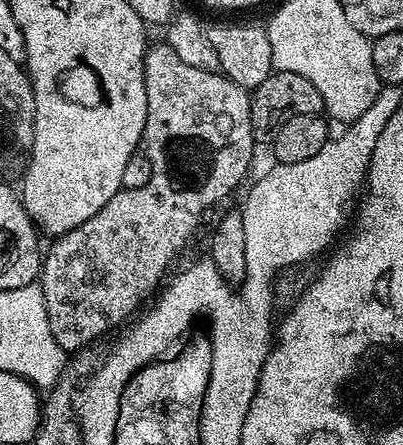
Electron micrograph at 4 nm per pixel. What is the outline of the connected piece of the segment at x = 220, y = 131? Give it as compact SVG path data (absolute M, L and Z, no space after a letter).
M166 42L152 43L148 47L143 59L143 73L145 74L147 117L145 118L145 130L141 144L144 149L149 150L152 177L149 178L149 182L145 186L141 186L139 189L123 188L117 194L113 194L113 198L109 198L109 202L105 202L105 206L101 206L101 210L97 210L97 214L93 214L93 218L89 218L89 222L81 222L81 226L77 226L66 232L64 236L58 237L52 243L55 245L48 252L46 249L41 260L41 271L37 280L43 290L45 310L49 314L49 330L53 330L53 338L57 338L57 346L61 346L63 351L68 354L82 353L79 352L82 348L89 347L94 340L101 339L106 332L113 331L118 324L124 323L123 325L126 325L152 299L151 291L155 287L158 289L164 283L163 275L166 274L167 267L174 262L175 255L190 242L191 235L194 234L195 227L198 226L199 219L203 216L203 211L213 207L218 200L225 199L246 178L247 171L251 168L251 155L254 154L255 148L257 149L257 141L251 125L251 92L248 89L237 86L237 82L233 82L220 71L197 70L197 66L189 66L187 63L181 62L181 58L177 58L177 54L173 54L173 50Z

